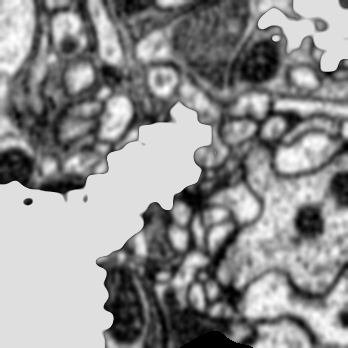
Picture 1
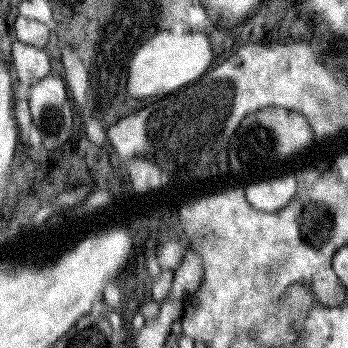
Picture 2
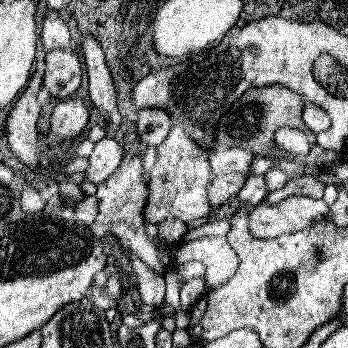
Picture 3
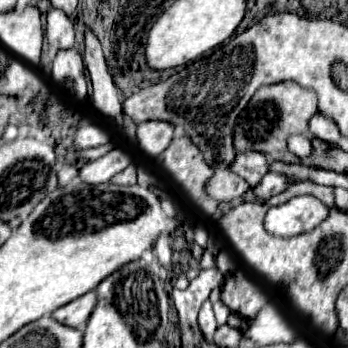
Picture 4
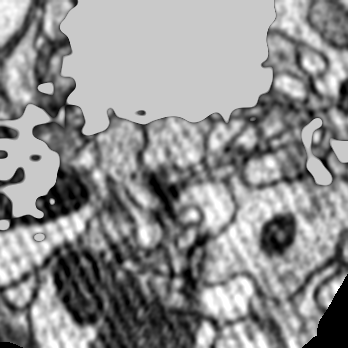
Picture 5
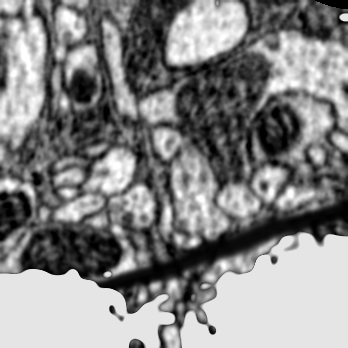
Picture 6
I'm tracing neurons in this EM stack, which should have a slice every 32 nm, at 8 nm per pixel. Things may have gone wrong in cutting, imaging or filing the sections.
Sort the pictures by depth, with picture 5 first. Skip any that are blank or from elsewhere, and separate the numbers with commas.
5, 3, 1, 4, 6, 2

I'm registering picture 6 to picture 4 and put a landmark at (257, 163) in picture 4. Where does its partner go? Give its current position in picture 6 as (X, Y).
(271, 175)

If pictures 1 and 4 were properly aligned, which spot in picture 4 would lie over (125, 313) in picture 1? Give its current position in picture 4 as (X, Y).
(146, 310)

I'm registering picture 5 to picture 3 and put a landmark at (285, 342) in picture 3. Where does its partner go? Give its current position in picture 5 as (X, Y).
(282, 289)

